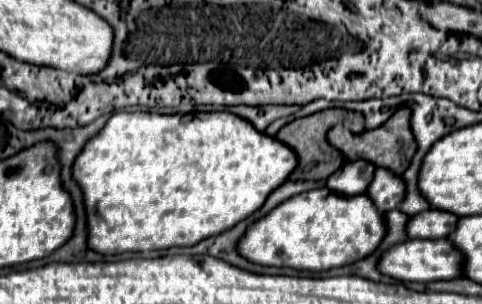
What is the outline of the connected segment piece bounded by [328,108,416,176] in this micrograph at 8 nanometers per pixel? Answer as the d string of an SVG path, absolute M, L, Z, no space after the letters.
M408 108L396 110L392 114L392 118L386 120L380 128L366 130L362 134L352 134L352 132L342 130L342 126L334 126L328 132L328 142L336 150L340 150L346 160L366 160L366 162L372 162L374 166L392 170L392 174L396 174L396 176L400 176L402 170L406 170L410 166L410 160L416 152L416 140L410 130L410 110Z

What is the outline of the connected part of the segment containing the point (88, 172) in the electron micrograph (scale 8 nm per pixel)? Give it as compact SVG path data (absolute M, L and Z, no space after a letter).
M116 112L106 122L104 130L100 130L100 134L96 134L96 138L92 138L88 146L84 146L84 150L76 156L76 162L72 166L72 178L76 180L84 196L86 226L88 226L86 244L90 250L100 252L100 254L146 252L146 250L162 250L162 248L172 248L172 246L194 246L204 238L216 236L232 228L234 224L238 224L240 220L256 212L264 204L268 194L288 178L288 174L296 168L296 162L298 162L296 154L288 146L276 142L276 138L256 132L250 122L246 122L244 118L236 118L230 112L194 112L194 114L174 114L174 116L152 114L152 112Z

